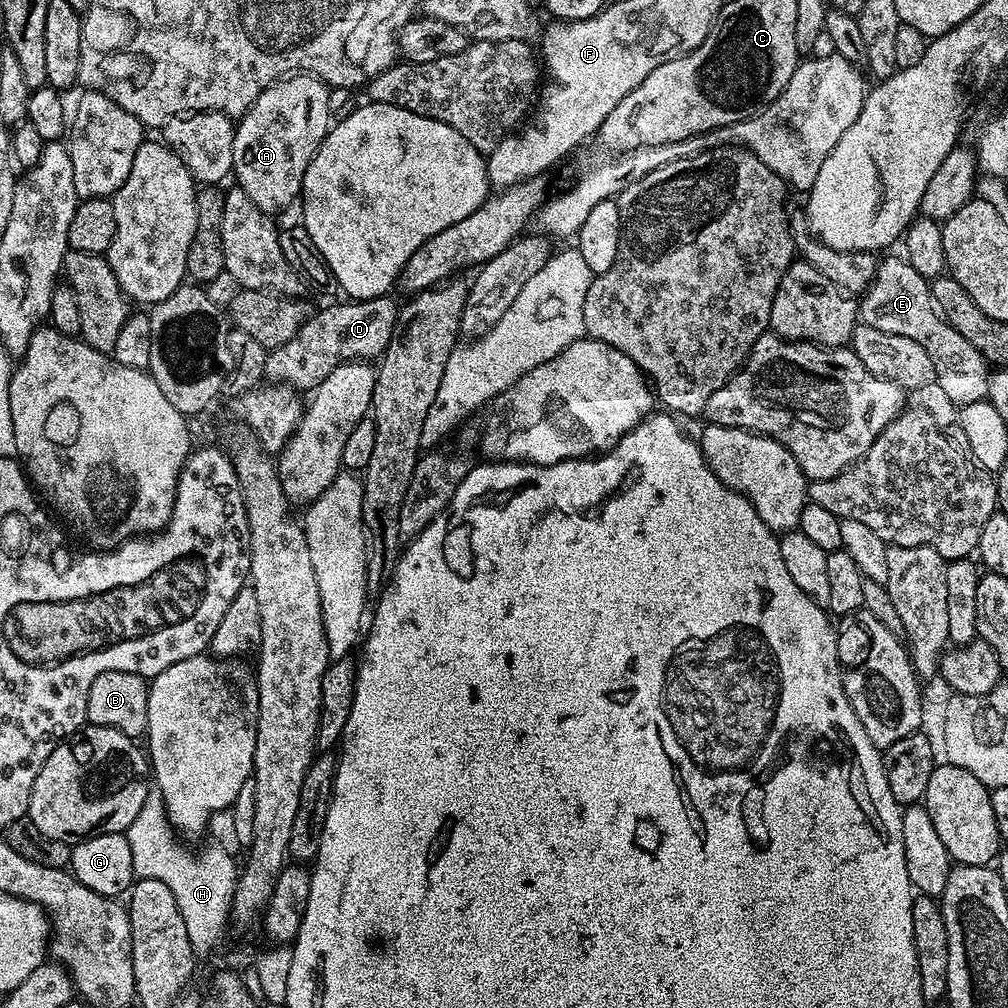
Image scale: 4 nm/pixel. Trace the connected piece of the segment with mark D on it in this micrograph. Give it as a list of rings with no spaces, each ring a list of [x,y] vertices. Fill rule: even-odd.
[[[391,295],[370,298],[369,300],[354,300],[344,304],[332,304],[329,308],[317,311],[300,327],[298,334],[290,338],[282,346],[271,349],[266,358],[265,377],[273,384],[288,384],[297,390],[314,390],[323,382],[332,370],[352,361],[371,361],[384,355],[386,346],[392,337],[392,328],[396,324],[398,304],[392,301]]]

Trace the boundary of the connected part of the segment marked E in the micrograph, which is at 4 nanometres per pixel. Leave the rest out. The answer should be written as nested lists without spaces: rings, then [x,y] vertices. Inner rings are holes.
[[[903,255],[888,256],[879,261],[876,276],[872,285],[859,297],[858,320],[866,326],[874,326],[874,330],[886,330],[890,334],[902,334],[906,338],[914,338],[926,354],[930,354],[930,362],[934,362],[936,383],[946,390],[946,398],[950,398],[957,406],[973,404],[985,399],[988,395],[988,378],[990,365],[984,355],[954,326],[944,321],[943,316],[932,305],[932,290],[929,281],[925,280],[918,270],[909,268]]]

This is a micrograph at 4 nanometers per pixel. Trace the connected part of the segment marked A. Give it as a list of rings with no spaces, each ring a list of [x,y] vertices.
[[[293,74],[258,94],[247,114],[239,117],[234,134],[234,180],[262,211],[277,214],[297,203],[306,166],[328,137],[328,95],[330,89],[323,80]]]

